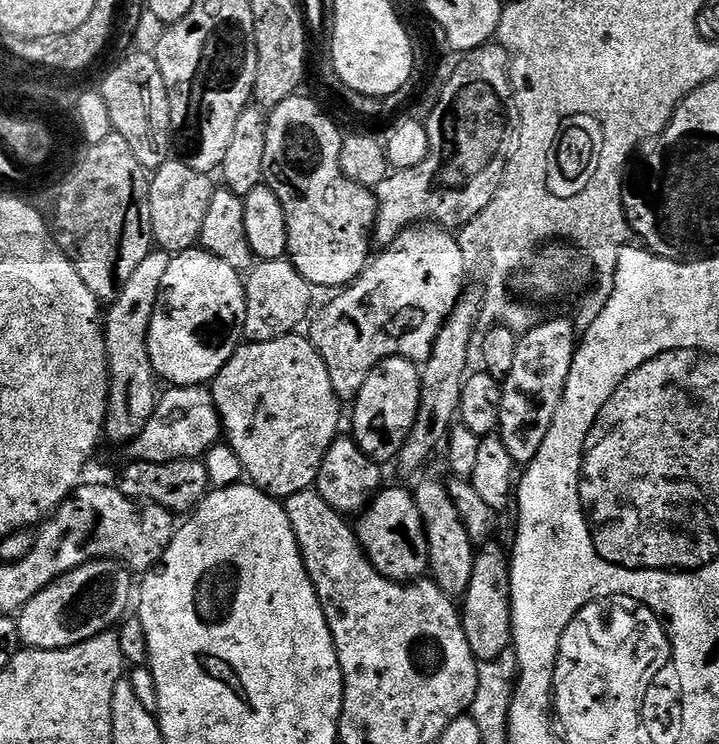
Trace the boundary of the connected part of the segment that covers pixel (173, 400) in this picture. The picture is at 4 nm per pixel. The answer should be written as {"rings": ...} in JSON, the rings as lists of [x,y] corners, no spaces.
{"rings":[[[175,386],[167,389],[169,392],[162,396],[162,406],[157,407],[155,414],[146,422],[146,430],[138,434],[130,445],[133,461],[145,460],[146,462],[172,462],[174,460],[194,460],[202,458],[214,445],[221,443],[222,429],[220,415],[216,409],[216,402],[207,387],[178,388]]]}

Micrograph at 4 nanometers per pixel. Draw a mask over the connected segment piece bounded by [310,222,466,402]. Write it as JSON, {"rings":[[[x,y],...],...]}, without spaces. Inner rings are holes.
{"rings":[[[421,222],[411,228],[404,229],[398,234],[398,238],[394,238],[392,244],[387,245],[383,249],[381,256],[373,255],[369,259],[368,267],[365,268],[364,273],[347,288],[337,291],[336,296],[320,313],[315,313],[314,319],[311,321],[312,332],[310,331],[310,339],[312,345],[318,350],[318,354],[322,358],[322,362],[326,362],[326,370],[330,370],[330,382],[334,382],[334,390],[341,401],[352,402],[355,401],[356,395],[362,390],[362,386],[366,382],[366,378],[379,366],[382,361],[389,360],[392,356],[405,356],[406,359],[413,362],[423,362],[429,360],[432,352],[436,349],[436,339],[442,330],[442,326],[448,320],[448,315],[454,310],[454,306],[460,300],[460,295],[466,291],[466,283],[464,284],[464,260],[466,260],[466,253],[460,249],[459,239],[449,229],[443,226],[437,226],[431,222]]]}

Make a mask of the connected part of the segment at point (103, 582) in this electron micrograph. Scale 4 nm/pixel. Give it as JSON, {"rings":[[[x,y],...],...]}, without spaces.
{"rings":[[[92,560],[58,578],[18,613],[20,639],[29,648],[58,650],[86,642],[115,629],[125,619],[124,611],[134,600],[134,579],[127,563],[119,560]]]}

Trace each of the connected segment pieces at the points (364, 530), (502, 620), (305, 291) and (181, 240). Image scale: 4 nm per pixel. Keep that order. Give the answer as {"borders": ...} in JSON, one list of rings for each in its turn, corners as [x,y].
{"borders":[[[[381,487],[368,507],[355,521],[356,538],[368,555],[368,560],[386,578],[401,582],[415,582],[429,571],[428,539],[422,514],[416,505],[415,495],[404,488]]],[[[489,542],[476,553],[474,574],[470,574],[470,586],[462,597],[462,619],[466,630],[466,642],[470,642],[470,650],[481,660],[493,660],[498,654],[509,651],[512,643],[512,565],[507,547]]],[[[263,260],[253,263],[246,273],[244,281],[246,290],[246,322],[244,323],[244,340],[249,344],[274,342],[274,338],[291,336],[304,319],[309,319],[312,308],[314,285],[293,266],[292,261]]],[[[169,158],[160,168],[151,173],[148,186],[152,238],[157,249],[171,252],[185,252],[197,247],[202,234],[202,222],[206,222],[206,210],[214,191],[213,177],[207,172],[190,170],[186,162]]]]}

